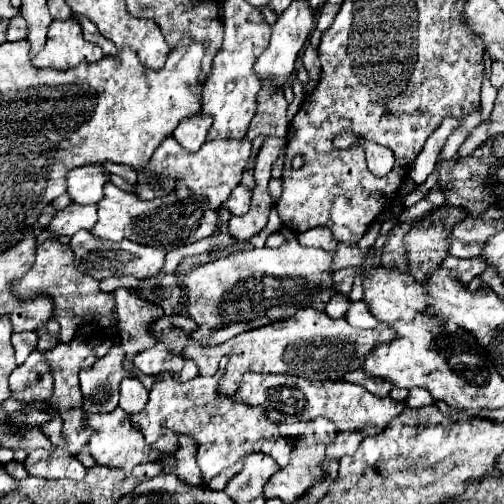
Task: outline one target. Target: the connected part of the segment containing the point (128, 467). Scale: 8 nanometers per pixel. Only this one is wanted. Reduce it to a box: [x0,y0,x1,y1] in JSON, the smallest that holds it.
[85,408,177,476]

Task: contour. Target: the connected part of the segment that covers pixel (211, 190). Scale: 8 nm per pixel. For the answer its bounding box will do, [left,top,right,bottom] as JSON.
[133,136,251,210]

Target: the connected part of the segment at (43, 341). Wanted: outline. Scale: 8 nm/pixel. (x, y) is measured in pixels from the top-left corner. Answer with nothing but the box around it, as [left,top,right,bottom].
[35,320,59,352]

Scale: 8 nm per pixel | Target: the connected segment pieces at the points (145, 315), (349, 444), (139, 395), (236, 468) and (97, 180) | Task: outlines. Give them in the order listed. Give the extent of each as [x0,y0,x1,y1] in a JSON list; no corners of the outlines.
[[115,288,163,372],[233,372,405,460],[119,376,147,414],[207,462,243,490],[67,164,107,204]]

